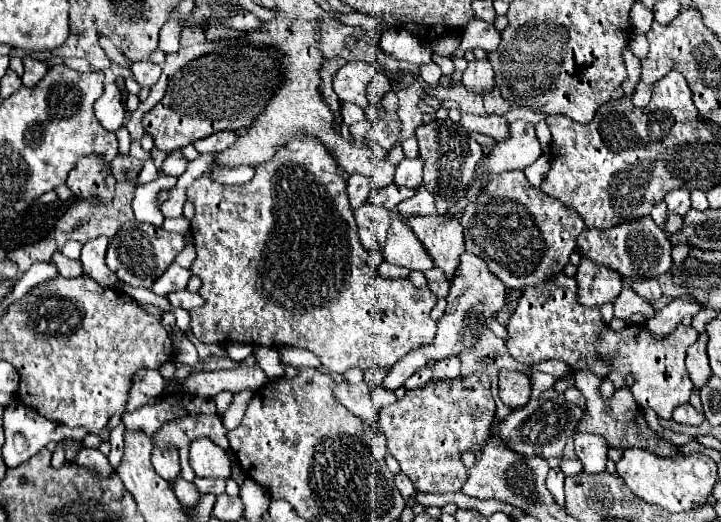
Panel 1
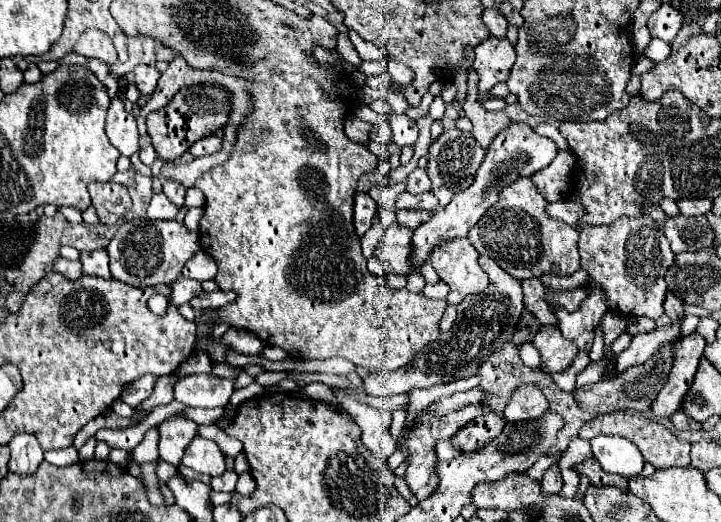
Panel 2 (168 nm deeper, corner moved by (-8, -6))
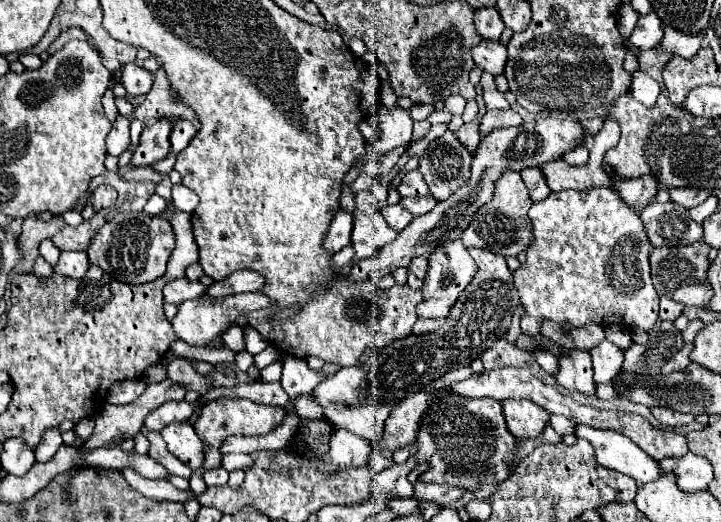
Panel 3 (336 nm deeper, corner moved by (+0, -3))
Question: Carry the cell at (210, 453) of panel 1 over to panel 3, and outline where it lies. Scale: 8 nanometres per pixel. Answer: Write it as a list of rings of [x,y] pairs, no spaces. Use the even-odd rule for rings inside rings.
[[[184,421],[184,423],[170,423],[164,427],[162,437],[168,445],[168,451],[178,457],[182,463],[186,463],[192,471],[200,471],[204,463],[204,443],[196,435],[194,427]]]

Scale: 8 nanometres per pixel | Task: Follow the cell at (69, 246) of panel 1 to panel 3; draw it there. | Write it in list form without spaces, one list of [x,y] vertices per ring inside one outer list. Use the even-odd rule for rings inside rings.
[[[44,239],[44,243],[40,243],[40,255],[42,255],[48,263],[56,265],[58,259],[60,259],[60,249],[58,249],[50,239]]]

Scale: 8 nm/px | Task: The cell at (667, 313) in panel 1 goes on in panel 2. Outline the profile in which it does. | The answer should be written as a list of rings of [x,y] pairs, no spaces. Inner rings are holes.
[[[680,324],[662,326],[648,334],[638,334],[632,338],[632,344],[618,354],[618,372],[646,362],[666,340],[674,340],[680,336]]]

